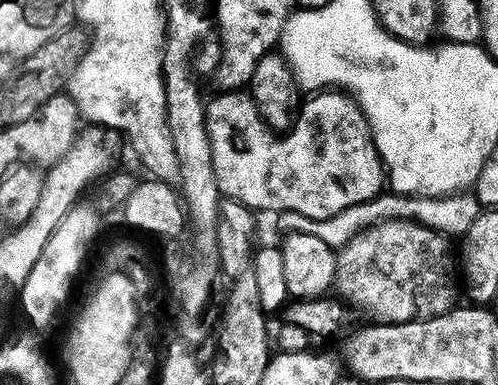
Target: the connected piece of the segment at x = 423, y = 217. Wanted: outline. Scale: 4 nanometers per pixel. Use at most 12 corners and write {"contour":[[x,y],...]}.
{"contour":[[387,191],[327,220],[279,219],[296,232],[349,240],[395,218],[461,237],[480,212],[469,191],[411,197]]}

